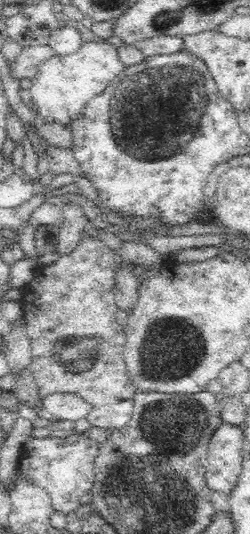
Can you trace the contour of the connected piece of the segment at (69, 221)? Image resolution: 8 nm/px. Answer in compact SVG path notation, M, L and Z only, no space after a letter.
M69 201L62 207L64 219L59 228L56 244L59 255L70 253L80 243L88 220L79 204Z

